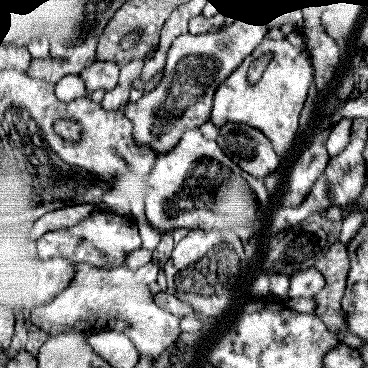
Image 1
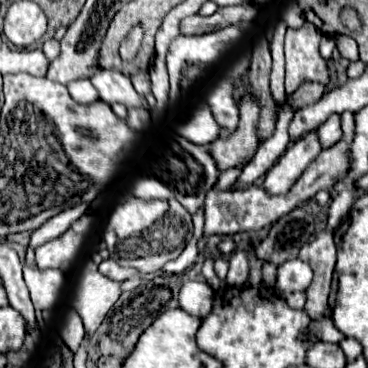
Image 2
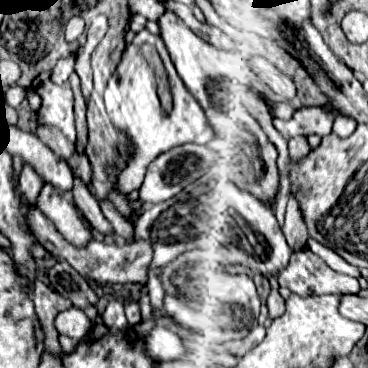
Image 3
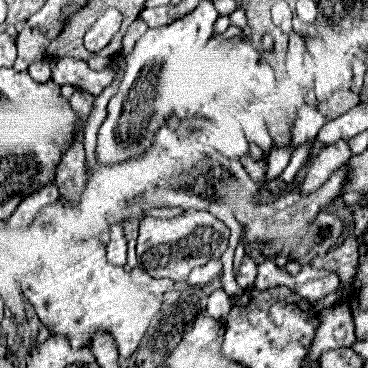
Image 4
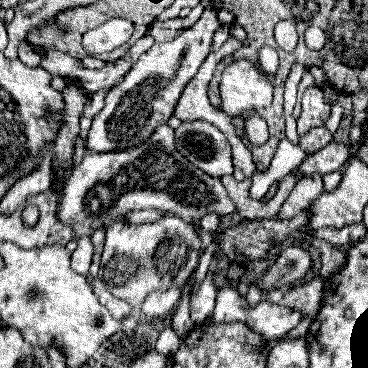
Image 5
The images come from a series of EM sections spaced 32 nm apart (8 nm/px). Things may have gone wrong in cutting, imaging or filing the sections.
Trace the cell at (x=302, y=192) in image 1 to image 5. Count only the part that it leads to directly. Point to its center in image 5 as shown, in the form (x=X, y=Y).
(x=307, y=190)

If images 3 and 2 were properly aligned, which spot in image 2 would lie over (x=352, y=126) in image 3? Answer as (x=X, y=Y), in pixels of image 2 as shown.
(x=71, y=88)

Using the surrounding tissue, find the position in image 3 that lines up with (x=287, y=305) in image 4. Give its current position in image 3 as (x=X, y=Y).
(x=95, y=343)

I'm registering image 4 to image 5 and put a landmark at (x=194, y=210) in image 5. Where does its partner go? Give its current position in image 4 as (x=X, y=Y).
(x=218, y=201)

